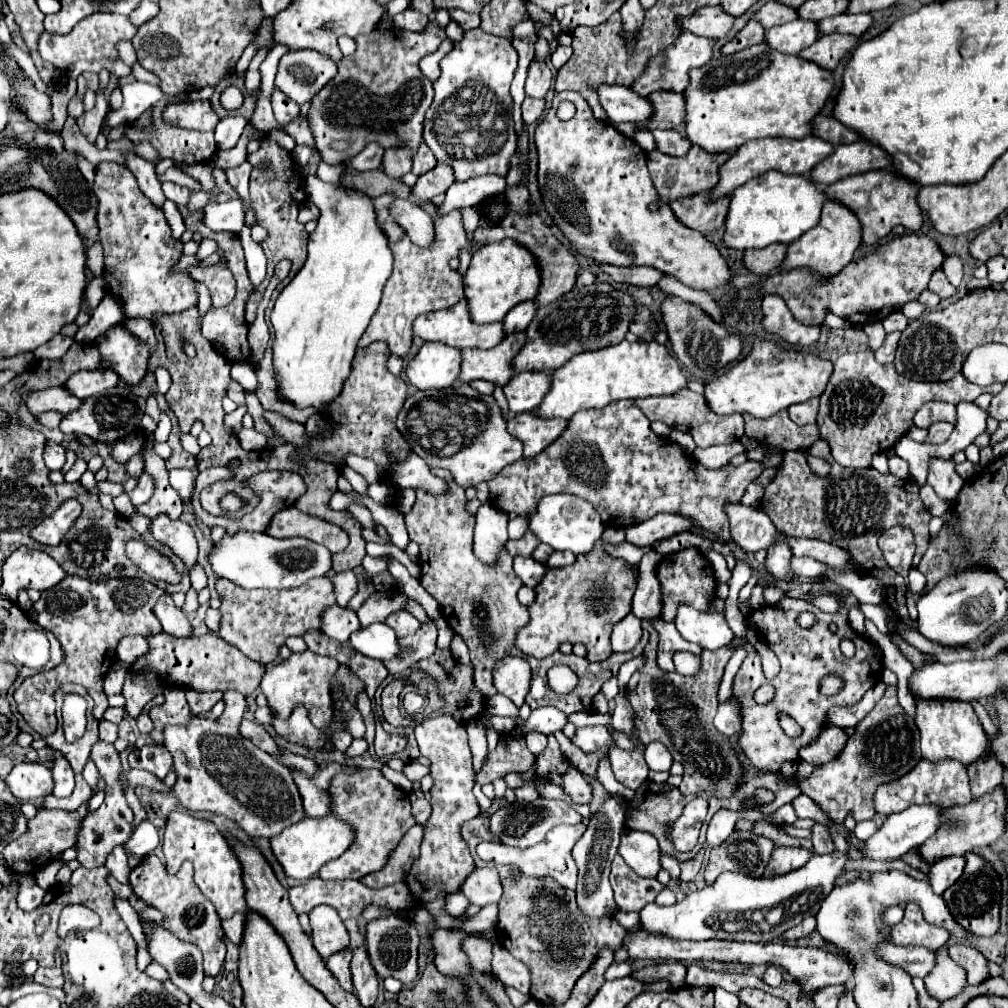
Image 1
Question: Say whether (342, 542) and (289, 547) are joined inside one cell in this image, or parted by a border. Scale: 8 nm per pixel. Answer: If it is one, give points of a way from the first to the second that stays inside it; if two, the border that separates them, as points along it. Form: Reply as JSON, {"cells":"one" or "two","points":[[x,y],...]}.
{"cells":"two","points":[[265,532],[268,536],[276,538],[302,537],[312,540],[312,542],[324,545],[333,553]]}

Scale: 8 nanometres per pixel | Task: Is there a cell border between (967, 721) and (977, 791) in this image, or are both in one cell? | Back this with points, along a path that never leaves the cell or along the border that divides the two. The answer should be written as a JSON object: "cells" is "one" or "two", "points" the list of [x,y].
{"cells":"two","points":[[967,767],[970,764],[976,763],[979,759],[984,759],[990,748]]}

